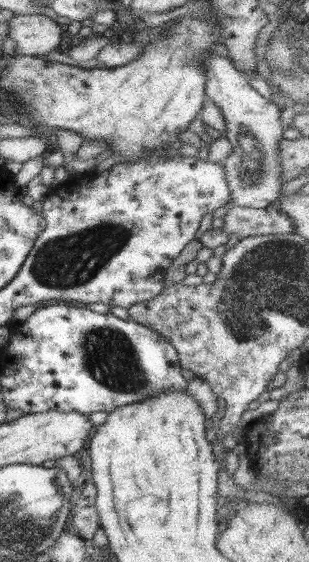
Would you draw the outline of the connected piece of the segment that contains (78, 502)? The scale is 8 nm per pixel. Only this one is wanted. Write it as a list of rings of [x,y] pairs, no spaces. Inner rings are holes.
[[[90,481],[83,492],[76,496],[71,508],[72,526],[79,531],[81,538],[92,539],[100,528],[100,518],[96,509],[97,489]]]

